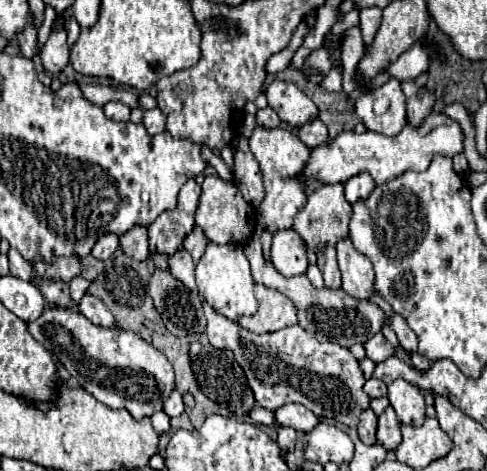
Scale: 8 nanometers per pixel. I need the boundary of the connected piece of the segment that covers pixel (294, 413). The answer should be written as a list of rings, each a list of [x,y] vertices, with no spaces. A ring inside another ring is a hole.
[[[288,403],[288,405],[282,405],[274,411],[274,421],[278,425],[284,425],[284,427],[292,427],[296,431],[304,431],[308,433],[316,423],[318,423],[318,417],[306,409],[304,405],[298,405],[298,403]]]

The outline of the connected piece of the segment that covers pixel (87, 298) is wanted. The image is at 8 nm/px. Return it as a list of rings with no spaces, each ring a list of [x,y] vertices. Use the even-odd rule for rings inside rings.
[[[84,295],[78,303],[78,309],[84,317],[88,317],[94,325],[100,325],[104,329],[114,329],[116,327],[116,319],[112,317],[110,309],[94,295]]]

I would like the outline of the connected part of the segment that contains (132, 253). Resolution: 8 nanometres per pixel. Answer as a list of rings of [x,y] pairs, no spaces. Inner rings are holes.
[[[134,225],[128,233],[120,235],[120,245],[128,257],[136,261],[146,261],[150,253],[150,241],[148,241],[148,225]]]

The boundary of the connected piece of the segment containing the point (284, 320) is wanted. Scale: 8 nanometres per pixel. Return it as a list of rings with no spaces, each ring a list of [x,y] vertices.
[[[256,285],[254,293],[256,293],[260,307],[258,307],[256,315],[238,319],[238,323],[244,329],[248,329],[252,333],[274,333],[284,327],[296,325],[296,321],[298,321],[296,305],[288,297],[284,297],[282,293],[278,293],[274,289],[268,289],[264,285]]]

